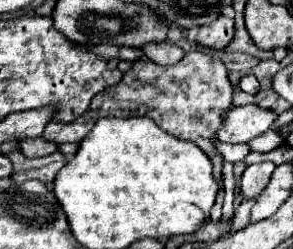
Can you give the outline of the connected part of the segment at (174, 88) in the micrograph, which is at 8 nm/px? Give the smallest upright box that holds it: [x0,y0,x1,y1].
[43,52,233,220]

